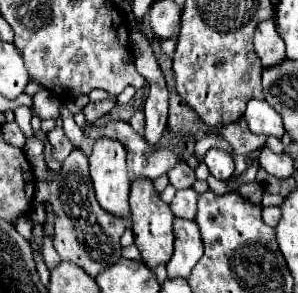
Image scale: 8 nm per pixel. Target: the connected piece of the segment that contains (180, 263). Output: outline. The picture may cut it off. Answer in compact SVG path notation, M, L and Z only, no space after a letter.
M174 219L174 255L168 261L168 277L188 277L204 253L200 227L194 219Z

